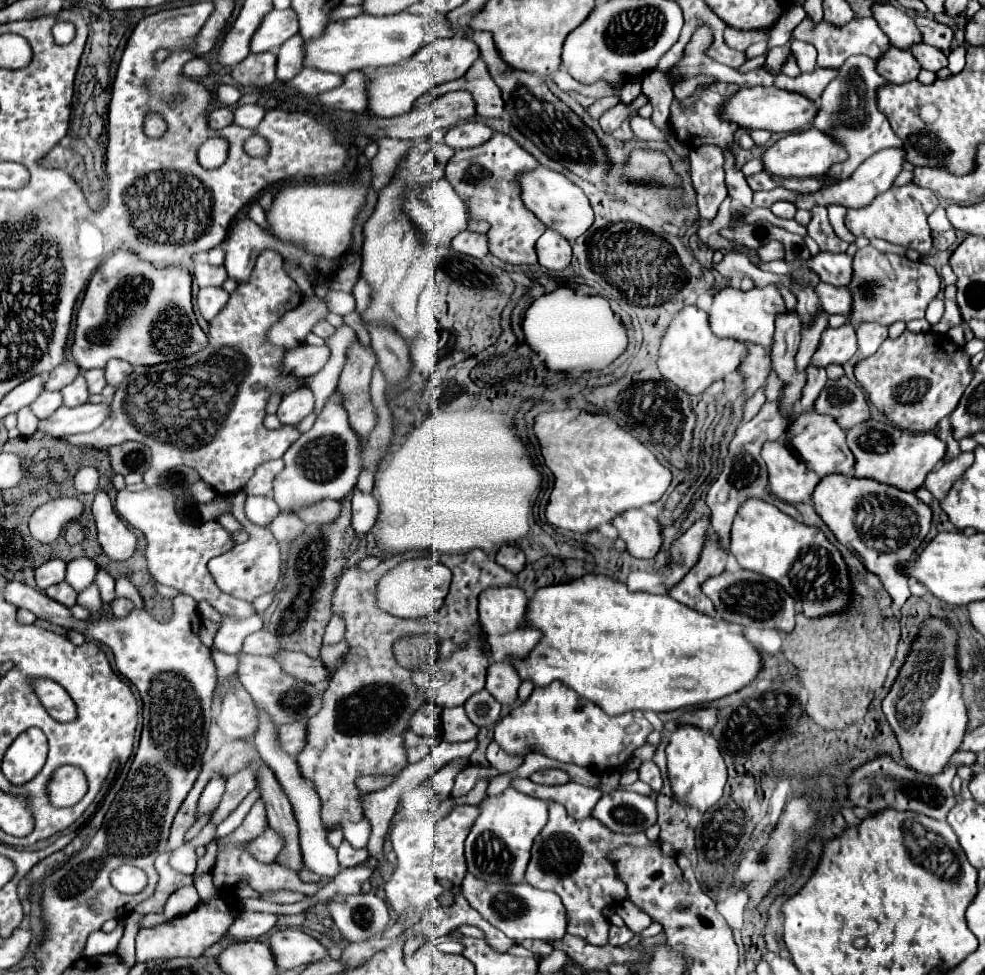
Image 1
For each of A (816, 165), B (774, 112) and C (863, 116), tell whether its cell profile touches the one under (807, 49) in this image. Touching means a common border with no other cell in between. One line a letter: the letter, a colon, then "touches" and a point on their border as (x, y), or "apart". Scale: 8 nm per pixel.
A: apart
B: apart
C: apart

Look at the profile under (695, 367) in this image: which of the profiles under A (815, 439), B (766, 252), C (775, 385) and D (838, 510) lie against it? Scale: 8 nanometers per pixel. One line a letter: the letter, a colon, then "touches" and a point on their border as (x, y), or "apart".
A: apart
B: apart
C: apart
D: apart

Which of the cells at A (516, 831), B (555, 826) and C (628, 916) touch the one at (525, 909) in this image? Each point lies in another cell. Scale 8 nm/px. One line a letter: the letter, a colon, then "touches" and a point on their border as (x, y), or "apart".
A: touches (493, 882)
B: touches (556, 894)
C: apart

